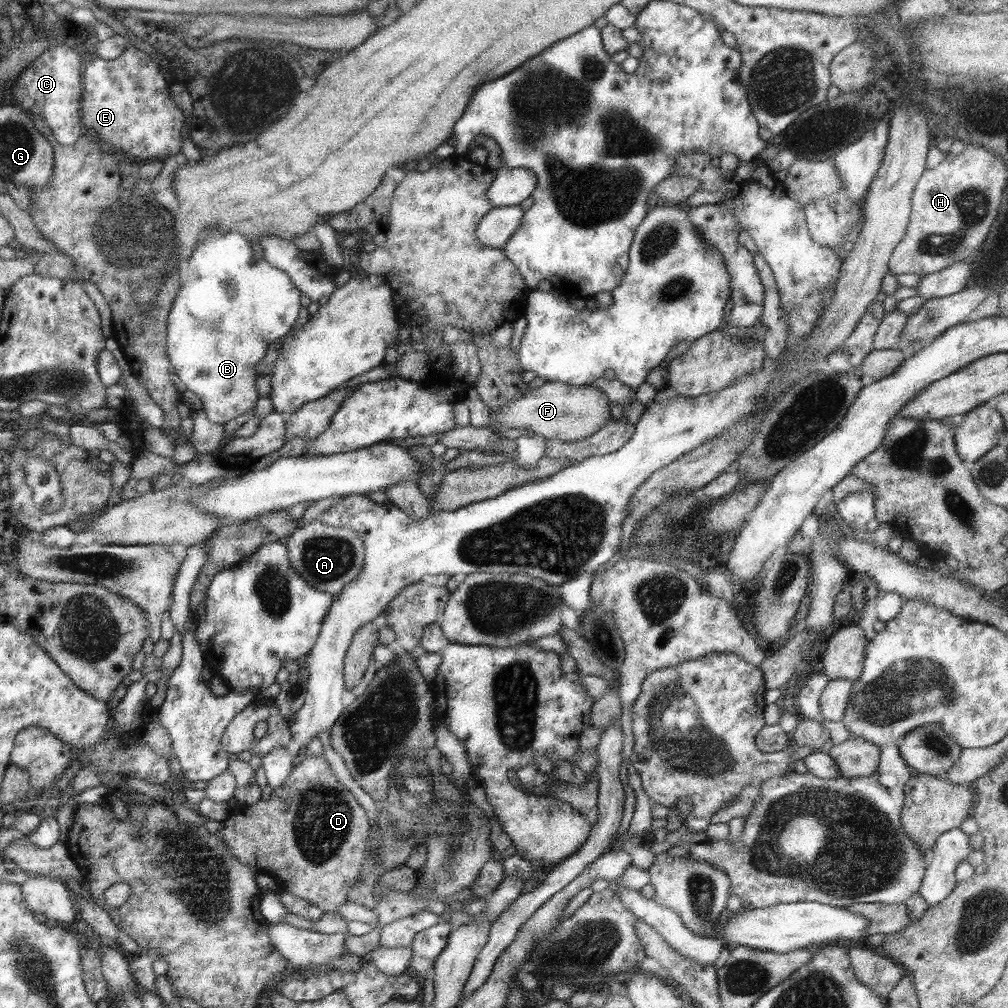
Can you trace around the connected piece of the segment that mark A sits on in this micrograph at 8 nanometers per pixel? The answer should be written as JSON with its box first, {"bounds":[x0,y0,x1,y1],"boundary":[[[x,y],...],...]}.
{"bounds":[283,519,363,596],"boundary":[[[318,519],[297,527],[283,543],[289,567],[313,589],[336,596],[341,588],[359,576],[363,568],[363,545],[348,528],[329,528]]]}

